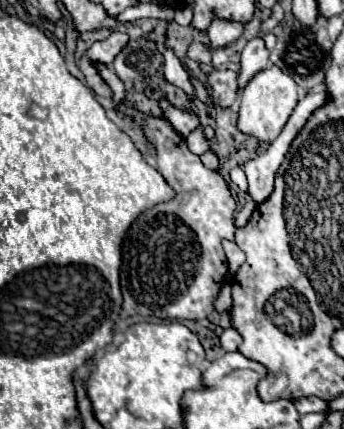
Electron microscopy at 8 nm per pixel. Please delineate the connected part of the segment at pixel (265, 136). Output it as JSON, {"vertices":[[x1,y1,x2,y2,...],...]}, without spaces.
{"vertices":[[273,65,265,71,259,71,241,91,241,109,239,109,237,129,249,137,255,137,259,143,271,143,283,131,283,125,291,117,297,105,297,99,299,99,297,83,289,75,285,75,279,67]]}

